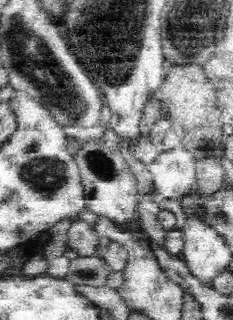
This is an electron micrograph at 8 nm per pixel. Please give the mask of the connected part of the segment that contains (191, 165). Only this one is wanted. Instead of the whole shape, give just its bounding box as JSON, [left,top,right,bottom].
[147,144,197,198]

